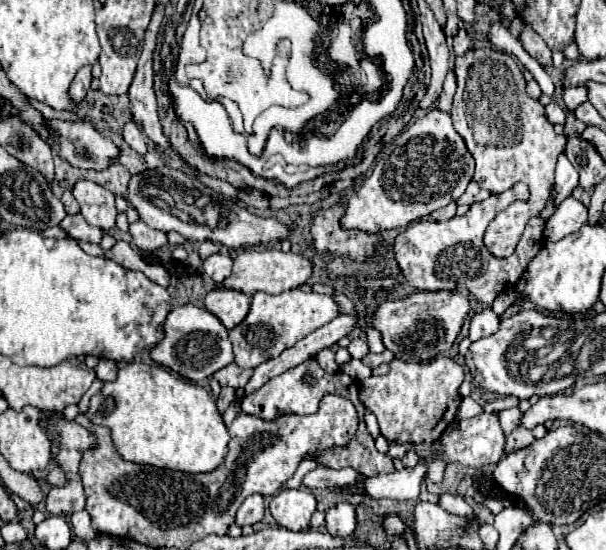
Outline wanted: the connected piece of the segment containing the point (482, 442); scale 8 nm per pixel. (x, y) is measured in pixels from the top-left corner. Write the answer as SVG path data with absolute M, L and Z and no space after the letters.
M481 412L475 418L469 420L459 420L459 428L455 432L445 432L443 434L445 442L445 458L439 460L429 460L429 480L441 482L443 478L443 468L451 462L461 462L463 466L487 466L487 464L497 464L505 456L505 434L499 426L499 418L495 412Z

